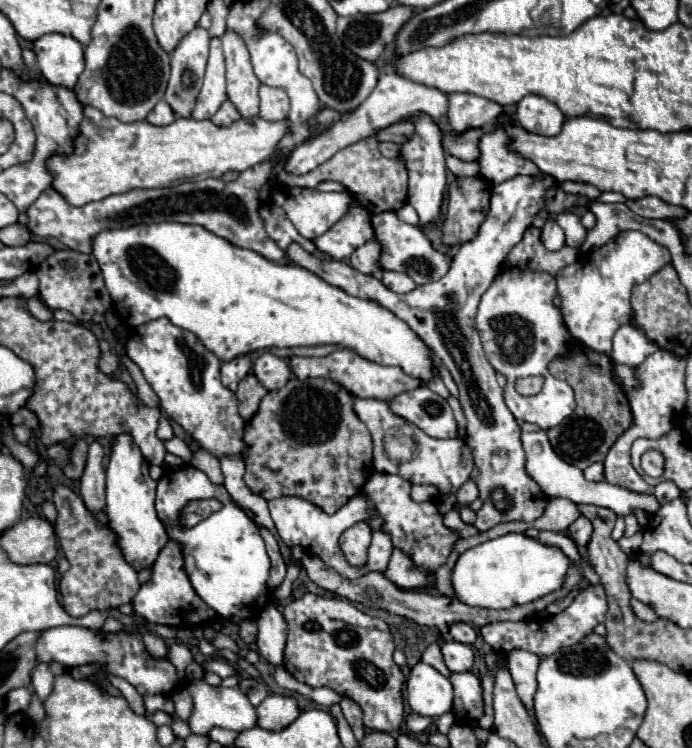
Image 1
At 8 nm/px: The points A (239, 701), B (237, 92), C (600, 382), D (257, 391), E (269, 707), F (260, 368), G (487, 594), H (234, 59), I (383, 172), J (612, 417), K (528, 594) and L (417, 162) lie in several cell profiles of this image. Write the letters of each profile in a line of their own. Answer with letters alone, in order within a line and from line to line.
A
B H
C J
D
E
F
G K
I
L

